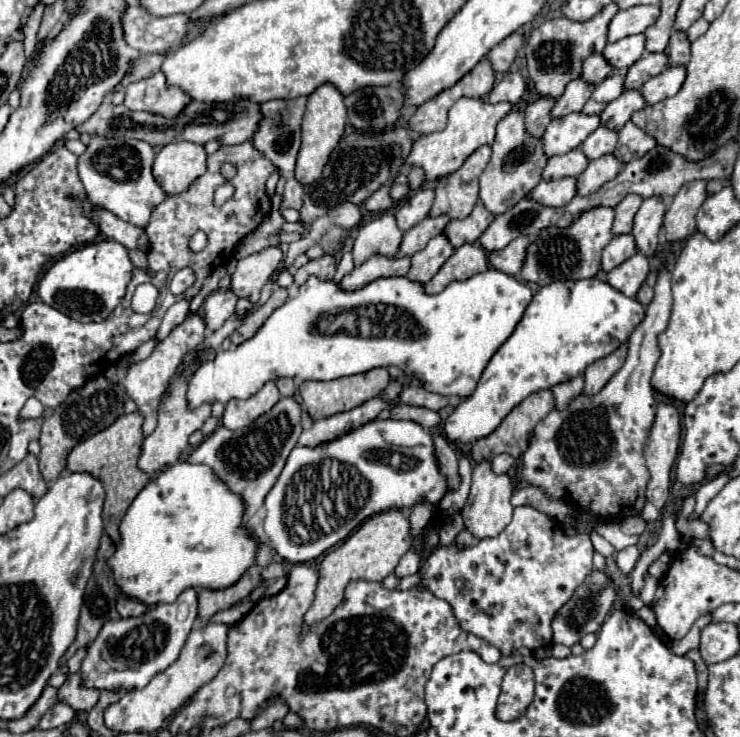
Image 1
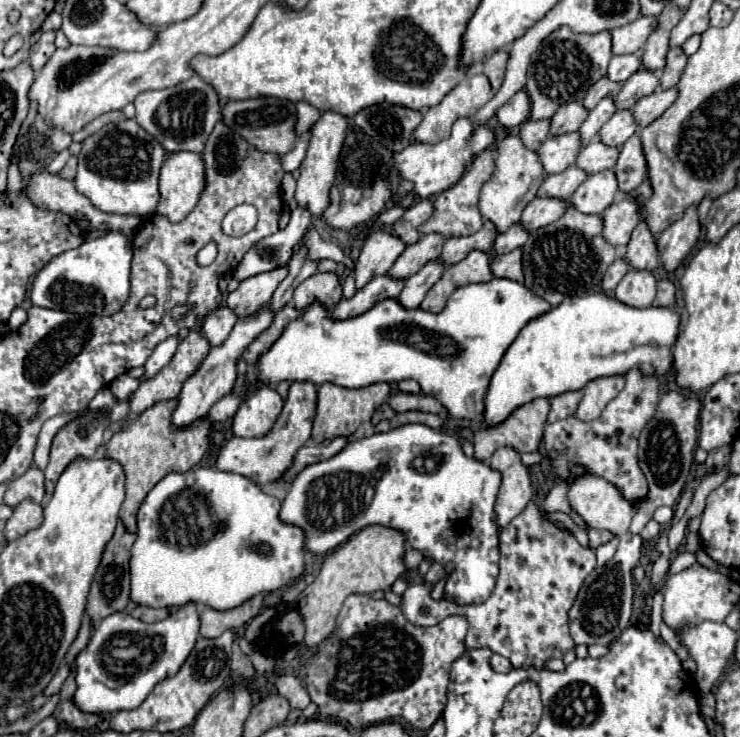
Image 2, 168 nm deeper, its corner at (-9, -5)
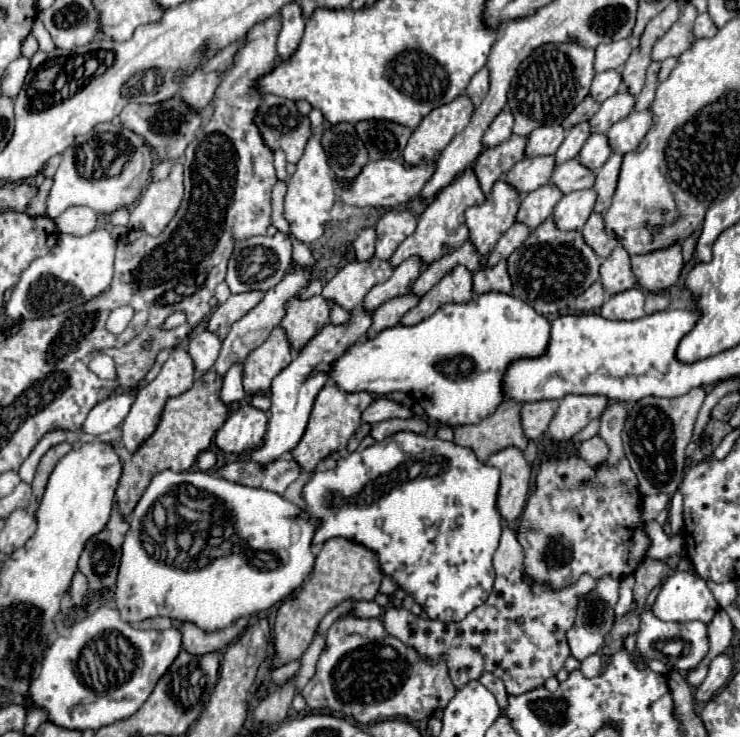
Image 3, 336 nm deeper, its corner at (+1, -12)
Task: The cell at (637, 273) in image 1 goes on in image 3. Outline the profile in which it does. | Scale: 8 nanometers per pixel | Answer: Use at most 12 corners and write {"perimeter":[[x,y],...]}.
{"perimeter":[[641,288],[609,296],[599,314],[607,320],[645,316]]}

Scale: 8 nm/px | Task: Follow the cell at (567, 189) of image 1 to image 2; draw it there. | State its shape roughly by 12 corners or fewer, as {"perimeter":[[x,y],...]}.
{"perimeter":[[535,197],[523,211],[527,231],[563,217],[569,201]]}

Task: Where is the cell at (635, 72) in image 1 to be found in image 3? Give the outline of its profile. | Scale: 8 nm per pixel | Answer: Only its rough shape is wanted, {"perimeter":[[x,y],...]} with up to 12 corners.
{"perimeter":[[621,90],[589,120],[591,134],[605,134],[633,112],[635,98]]}

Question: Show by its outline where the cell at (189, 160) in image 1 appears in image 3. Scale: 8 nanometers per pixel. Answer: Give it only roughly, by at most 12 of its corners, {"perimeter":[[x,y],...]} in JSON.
{"perimeter":[[183,168],[151,182],[131,210],[129,228],[159,236],[183,198]]}

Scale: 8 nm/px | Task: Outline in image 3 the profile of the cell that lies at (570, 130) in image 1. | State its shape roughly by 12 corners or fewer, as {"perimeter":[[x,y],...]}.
{"perimeter":[[553,156],[523,158],[505,182],[519,194],[549,182]]}

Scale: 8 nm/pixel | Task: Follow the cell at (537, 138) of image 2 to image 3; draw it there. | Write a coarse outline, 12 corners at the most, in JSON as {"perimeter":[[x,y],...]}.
{"perimeter":[[513,134],[485,148],[473,172],[485,194],[519,160],[527,138]]}

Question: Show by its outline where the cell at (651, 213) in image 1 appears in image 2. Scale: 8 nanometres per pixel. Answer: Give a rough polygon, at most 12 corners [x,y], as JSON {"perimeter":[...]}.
{"perimeter":[[643,221],[635,227],[625,259],[633,269],[659,265],[655,237]]}

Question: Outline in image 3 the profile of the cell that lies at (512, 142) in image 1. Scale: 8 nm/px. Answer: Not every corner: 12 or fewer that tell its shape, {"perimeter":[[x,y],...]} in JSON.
{"perimeter":[[499,180],[485,204],[465,212],[481,256],[513,226],[521,196]]}

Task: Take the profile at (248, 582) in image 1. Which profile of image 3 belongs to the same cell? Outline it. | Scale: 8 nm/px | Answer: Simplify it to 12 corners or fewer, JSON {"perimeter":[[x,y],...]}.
{"perimeter":[[239,618],[225,630],[203,632],[187,622],[181,648],[193,656],[221,652],[249,624]]}

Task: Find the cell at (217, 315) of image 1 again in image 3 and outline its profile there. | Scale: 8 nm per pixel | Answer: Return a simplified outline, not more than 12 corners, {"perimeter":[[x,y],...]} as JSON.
{"perimeter":[[207,330],[189,340],[187,352],[195,370],[213,368],[221,340]]}

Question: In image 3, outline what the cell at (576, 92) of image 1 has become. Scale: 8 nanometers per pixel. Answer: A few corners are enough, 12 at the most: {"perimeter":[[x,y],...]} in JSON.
{"perimeter":[[541,126],[527,138],[525,156],[553,156],[565,130]]}

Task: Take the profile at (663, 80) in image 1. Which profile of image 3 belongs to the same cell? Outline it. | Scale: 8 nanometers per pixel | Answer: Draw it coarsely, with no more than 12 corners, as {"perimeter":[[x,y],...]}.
{"perimeter":[[631,112],[613,124],[607,140],[613,152],[637,148],[651,128],[651,112]]}

